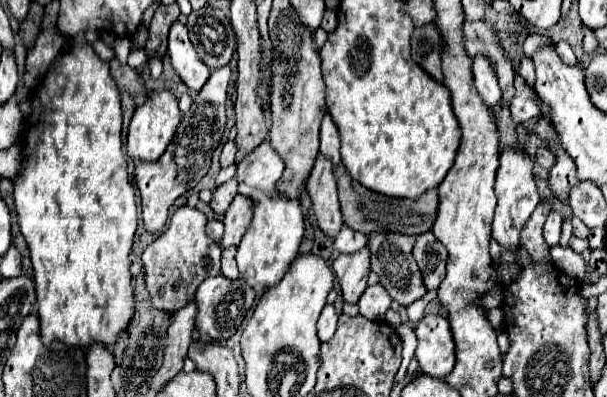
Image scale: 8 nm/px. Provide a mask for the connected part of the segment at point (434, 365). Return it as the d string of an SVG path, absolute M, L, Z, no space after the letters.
M429 314L417 324L417 360L427 376L445 378L455 366L455 342L447 318Z

